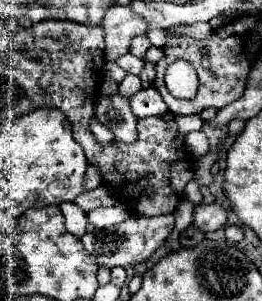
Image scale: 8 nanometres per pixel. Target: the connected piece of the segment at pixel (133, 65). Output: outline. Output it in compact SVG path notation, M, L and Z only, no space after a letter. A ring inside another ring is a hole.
M127 53L127 55L123 55L123 57L117 59L117 65L119 65L121 69L125 69L127 73L139 75L141 71L143 71L143 67L145 67L145 61L143 61L143 59L137 59L137 57L131 55L131 53Z

